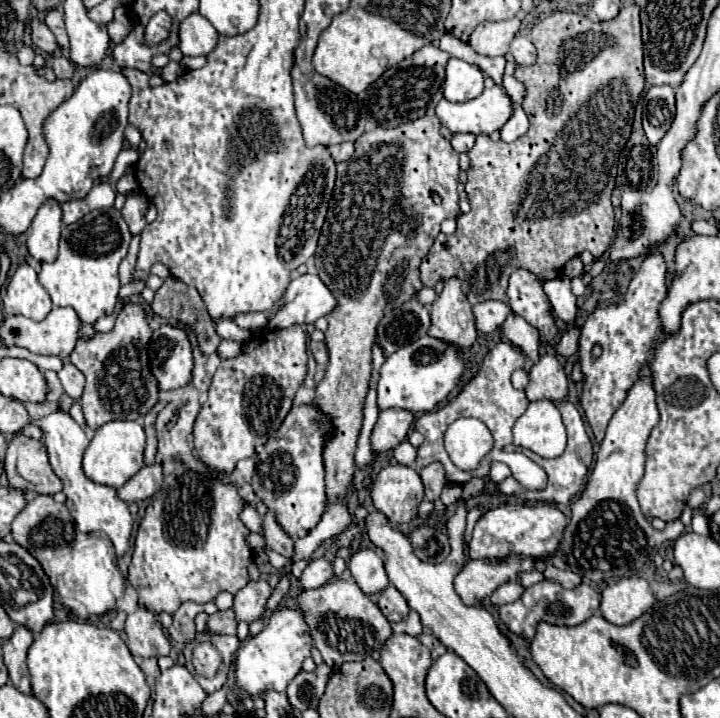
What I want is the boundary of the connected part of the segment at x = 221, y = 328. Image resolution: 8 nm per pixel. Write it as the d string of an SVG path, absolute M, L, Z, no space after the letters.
M222 318L222 320L216 322L216 332L218 332L220 338L224 338L224 340L234 340L234 342L238 342L238 344L248 342L248 338L252 336L250 330L244 330L244 328L240 328L236 322L226 320L226 318Z

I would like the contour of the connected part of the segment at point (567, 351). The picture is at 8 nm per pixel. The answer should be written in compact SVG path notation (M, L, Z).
M578 327L567 330L560 336L560 340L556 344L556 352L562 354L564 358L572 358L576 354L576 350L578 350L579 338L580 330Z

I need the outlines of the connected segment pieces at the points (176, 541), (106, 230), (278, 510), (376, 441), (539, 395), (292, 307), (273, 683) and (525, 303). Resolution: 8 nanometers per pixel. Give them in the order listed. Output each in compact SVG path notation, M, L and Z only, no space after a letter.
M184 472L176 478L166 478L166 486L146 508L136 534L132 562L128 566L128 582L138 590L138 604L154 614L174 614L180 604L188 600L206 604L212 602L222 590L232 596L242 590L250 582L248 564L252 562L250 548L246 548L244 542L248 528L238 518L242 508L244 500L238 496L236 486L222 484L212 474Z
M116 208L94 210L82 220L64 226L58 258L52 264L42 264L38 274L40 284L48 290L54 306L72 306L80 320L88 324L96 322L100 316L112 314L120 292L118 266L128 254L130 238L128 224Z
M314 406L292 408L278 432L264 444L256 458L256 472L252 488L256 496L276 514L276 522L290 538L304 538L320 520L324 512L324 464L322 446L324 436L332 432L330 420Z
M390 408L390 410L380 412L378 422L374 424L372 434L370 434L372 454L380 456L396 448L396 444L400 444L406 438L412 422L414 422L414 414L400 408Z
M546 352L530 370L530 384L526 386L526 398L530 402L536 400L562 400L568 394L568 378L564 366L556 358L556 354Z
M298 274L290 280L284 302L270 312L270 330L284 330L292 324L308 326L326 316L336 306L332 292L314 274Z
M278 608L266 628L250 636L238 650L236 656L236 684L246 694L264 694L266 690L284 692L292 678L302 670L302 662L312 656L314 638L306 622L306 614L300 608Z
M516 270L508 282L508 308L522 316L530 326L540 332L540 342L550 346L558 340L558 326L552 306L542 290L542 284L530 270Z

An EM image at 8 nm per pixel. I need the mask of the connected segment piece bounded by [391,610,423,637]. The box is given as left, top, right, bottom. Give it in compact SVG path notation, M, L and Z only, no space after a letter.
M411 610L402 622L391 622L391 626L394 633L405 633L414 637L418 637L423 632L420 616L414 610Z

